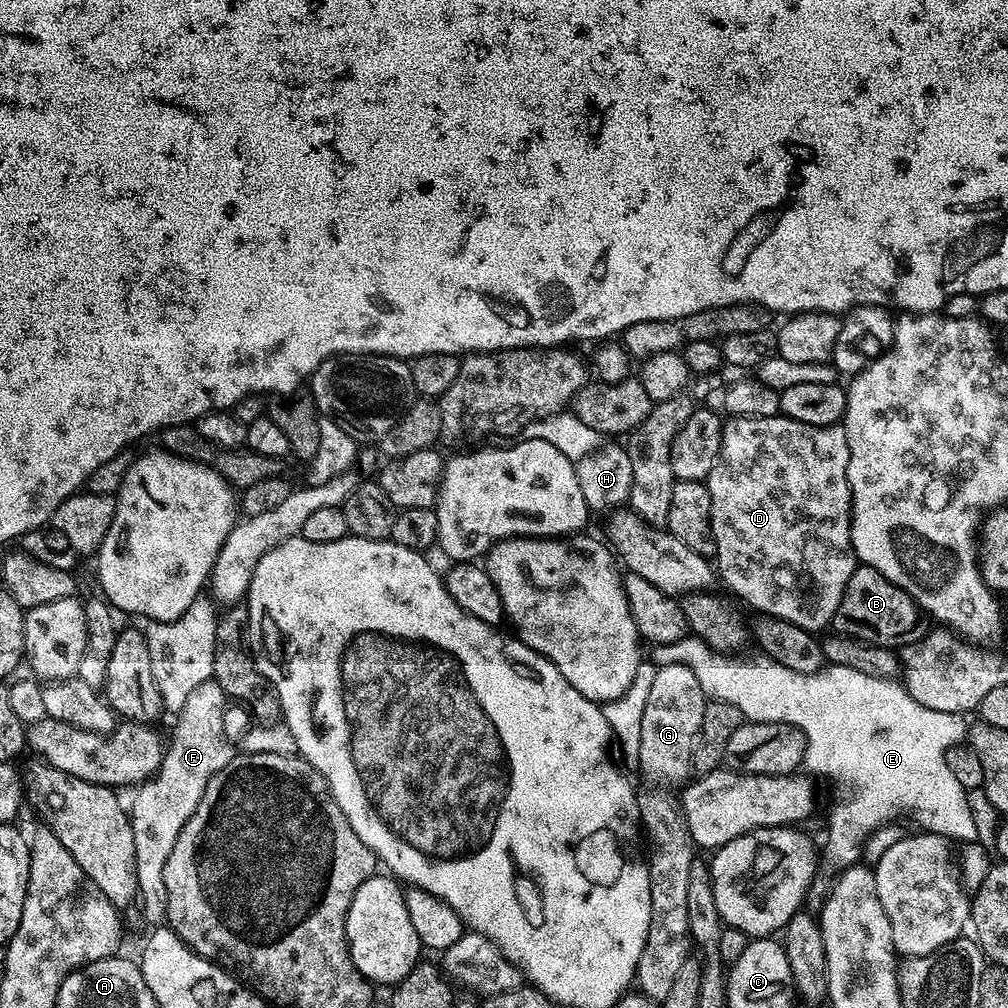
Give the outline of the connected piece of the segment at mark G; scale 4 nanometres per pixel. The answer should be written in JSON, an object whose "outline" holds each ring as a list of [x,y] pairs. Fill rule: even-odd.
{"outline":[[[661,663],[657,667],[643,711],[641,745],[638,749],[640,760],[638,770],[644,775],[648,788],[639,789],[636,801],[640,811],[640,822],[646,833],[646,840],[652,843],[652,849],[647,849],[646,852],[650,878],[650,930],[646,934],[646,946],[642,946],[642,954],[638,958],[634,981],[635,987],[643,995],[657,1002],[663,1002],[666,994],[670,994],[670,989],[678,979],[678,970],[682,970],[682,962],[689,960],[691,952],[688,951],[693,951],[694,948],[690,930],[690,910],[686,910],[686,893],[690,886],[690,866],[694,859],[694,845],[684,817],[684,806],[678,793],[689,783],[694,772],[692,755],[696,753],[696,741],[700,739],[705,703],[706,697],[702,686],[698,686],[698,678],[694,678],[694,670],[690,670],[690,666]]]}

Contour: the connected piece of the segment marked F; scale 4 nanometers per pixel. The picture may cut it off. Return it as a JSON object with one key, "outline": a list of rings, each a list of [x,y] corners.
{"outline":[[[214,679],[202,682],[202,686],[197,688],[186,698],[186,706],[182,706],[182,710],[175,713],[174,720],[176,725],[172,728],[172,741],[167,741],[164,757],[160,759],[160,769],[156,771],[155,776],[151,780],[139,785],[135,789],[136,797],[132,800],[132,808],[130,804],[130,819],[132,829],[134,830],[134,850],[136,851],[136,869],[138,870],[138,904],[139,907],[144,907],[144,920],[148,926],[160,926],[165,923],[168,915],[168,899],[166,898],[166,882],[164,881],[164,871],[166,870],[166,858],[170,858],[170,850],[174,850],[174,842],[178,842],[178,834],[182,834],[182,826],[186,826],[186,822],[192,816],[196,815],[198,810],[198,802],[202,802],[202,794],[206,790],[206,786],[210,782],[210,778],[214,778],[214,774],[218,774],[218,770],[225,768],[232,761],[234,749],[228,741],[228,736],[224,733],[224,707],[230,704],[230,698],[222,690],[222,686]]]}

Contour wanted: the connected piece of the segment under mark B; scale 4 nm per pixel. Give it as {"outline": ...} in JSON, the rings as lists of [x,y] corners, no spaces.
{"outline":[[[860,564],[854,574],[850,574],[850,582],[846,582],[846,590],[842,594],[842,602],[838,602],[831,627],[839,635],[859,637],[863,634],[865,644],[879,644],[882,648],[896,650],[918,639],[920,616],[920,605],[910,594],[906,594],[906,590],[878,574],[878,570]]]}

